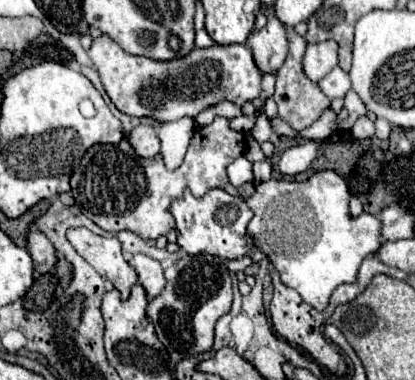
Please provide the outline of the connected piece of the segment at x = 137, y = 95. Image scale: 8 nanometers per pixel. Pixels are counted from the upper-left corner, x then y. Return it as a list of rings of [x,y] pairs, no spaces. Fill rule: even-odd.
[[[98,34],[96,38],[92,38],[88,56],[92,58],[96,70],[100,72],[100,80],[102,80],[104,90],[108,92],[110,100],[116,104],[116,108],[120,112],[130,114],[130,116],[152,116],[160,122],[170,122],[170,120],[180,120],[184,116],[194,118],[202,110],[216,106],[220,100],[230,100],[230,102],[242,106],[244,102],[250,102],[260,96],[262,70],[256,66],[248,44],[230,44],[230,46],[214,44],[212,48],[206,48],[206,50],[194,48],[184,58],[176,58],[170,62],[154,62],[150,58],[130,56],[108,34]]]

